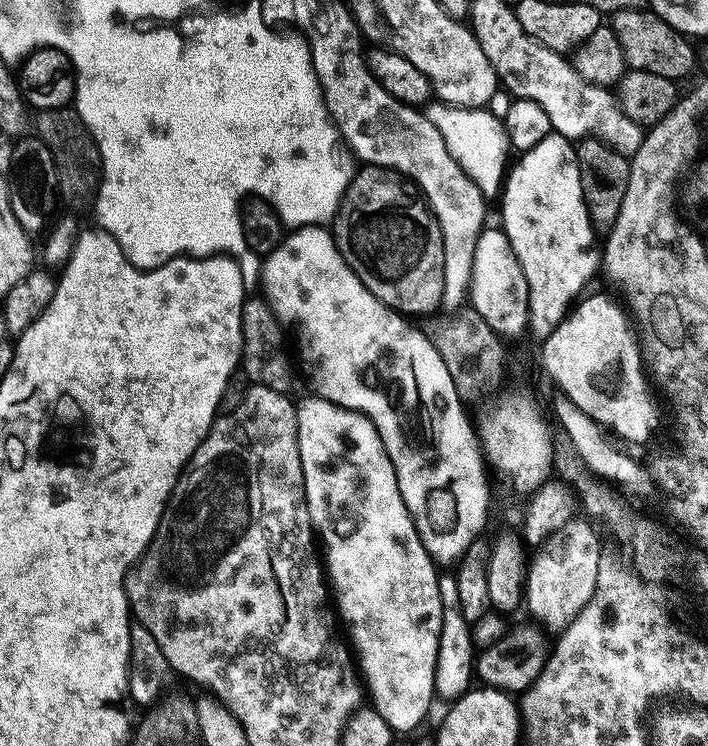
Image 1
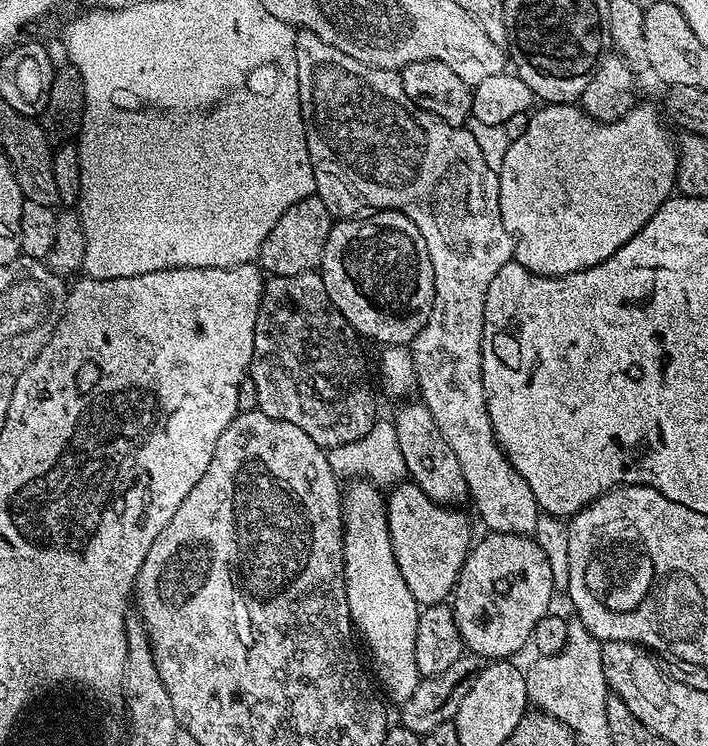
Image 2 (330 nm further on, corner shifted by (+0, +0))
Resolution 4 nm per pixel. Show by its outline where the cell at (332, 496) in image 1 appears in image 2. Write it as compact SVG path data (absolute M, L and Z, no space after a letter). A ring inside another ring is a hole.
M375 487L347 489L343 497L344 506L344 585L346 586L346 602L350 610L355 631L364 635L368 648L372 651L372 660L376 663L375 679L380 679L379 687L388 691L387 699L393 700L396 706L404 703L422 679L418 664L414 662L414 642L416 627L422 608L410 594L402 574L398 570L398 562L394 558L394 550L388 533L388 513L382 496L375 492Z

